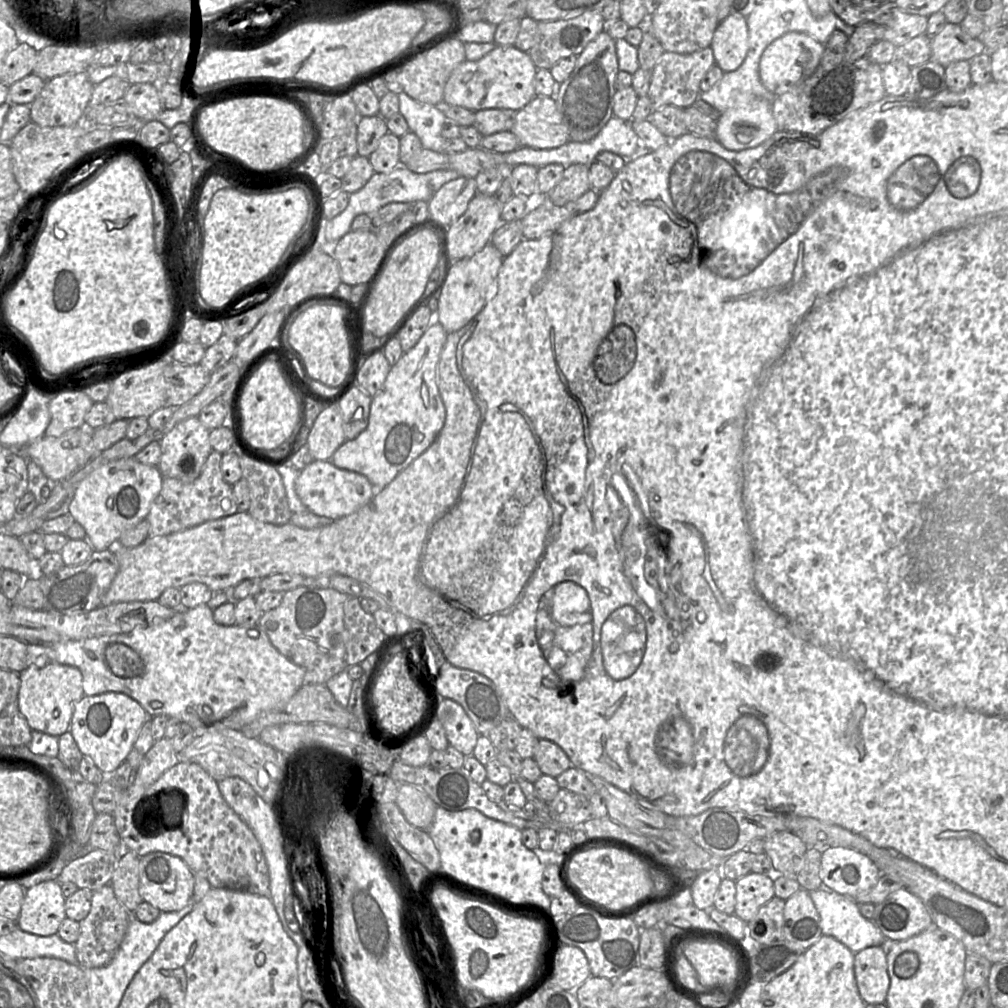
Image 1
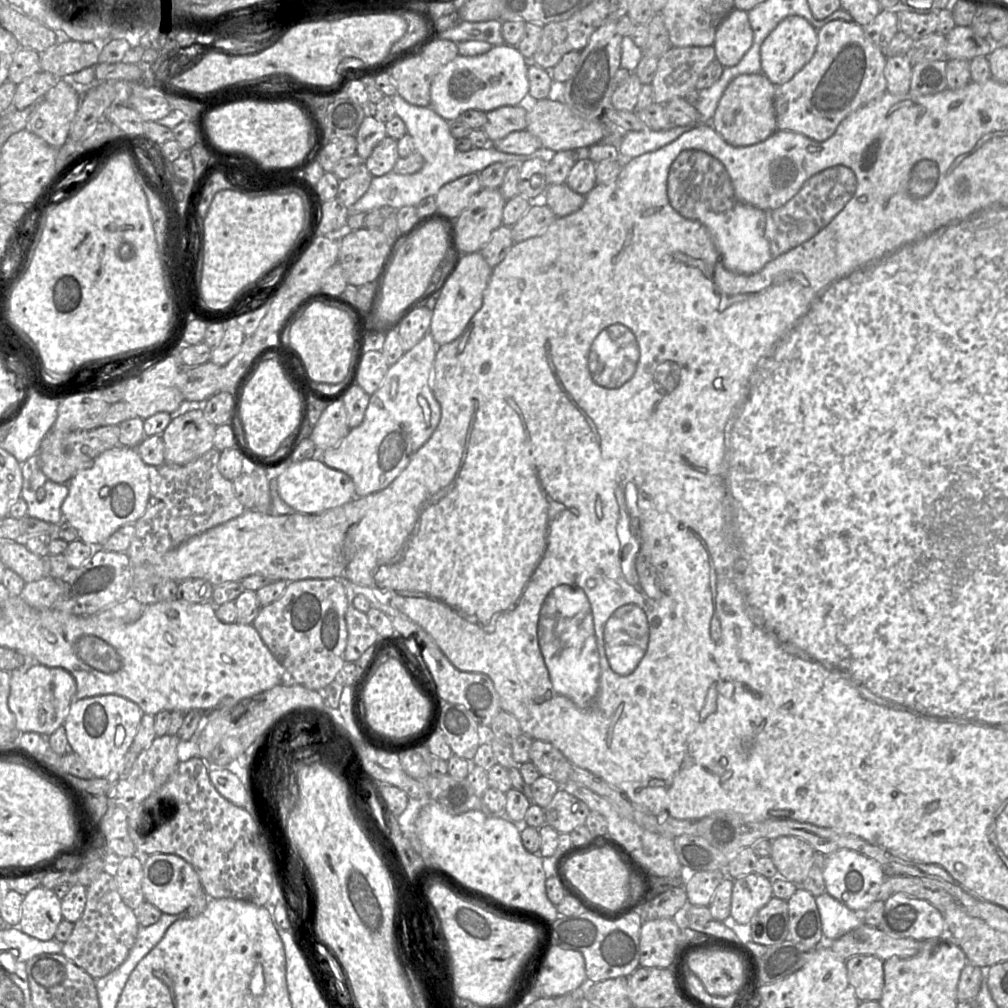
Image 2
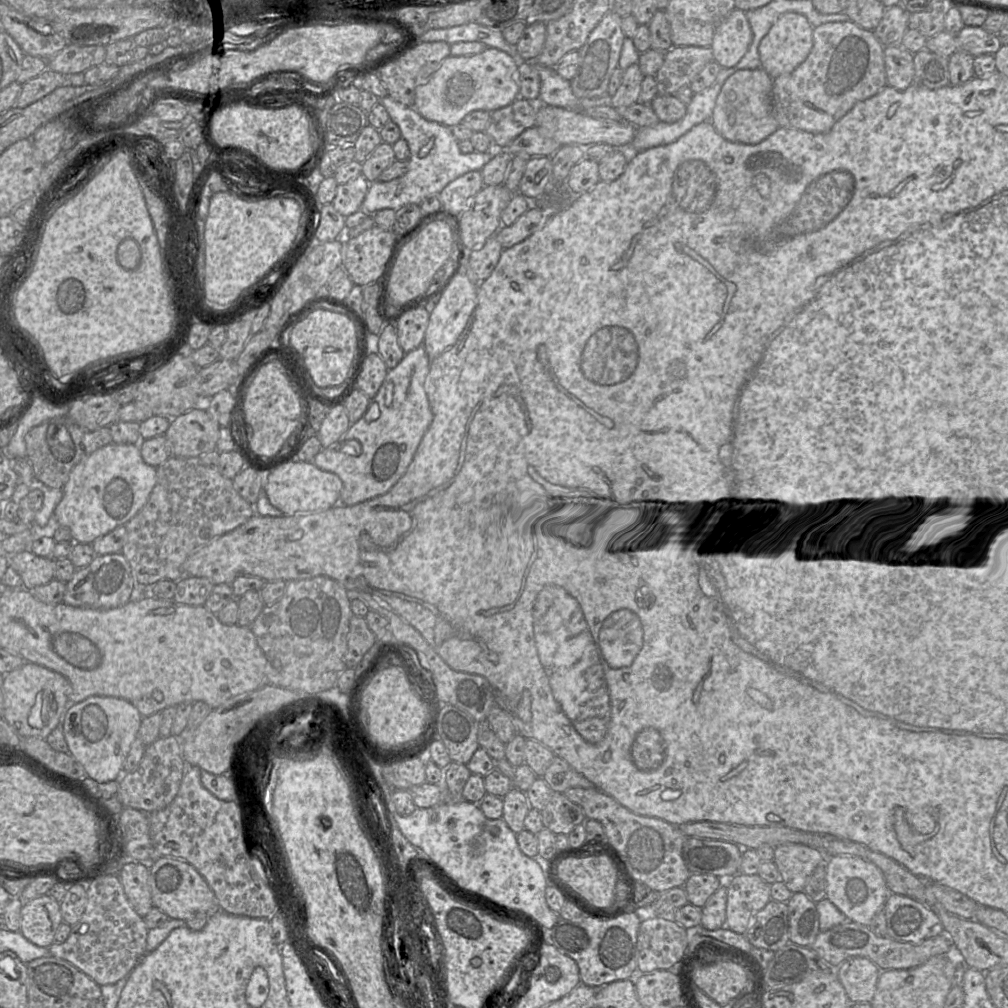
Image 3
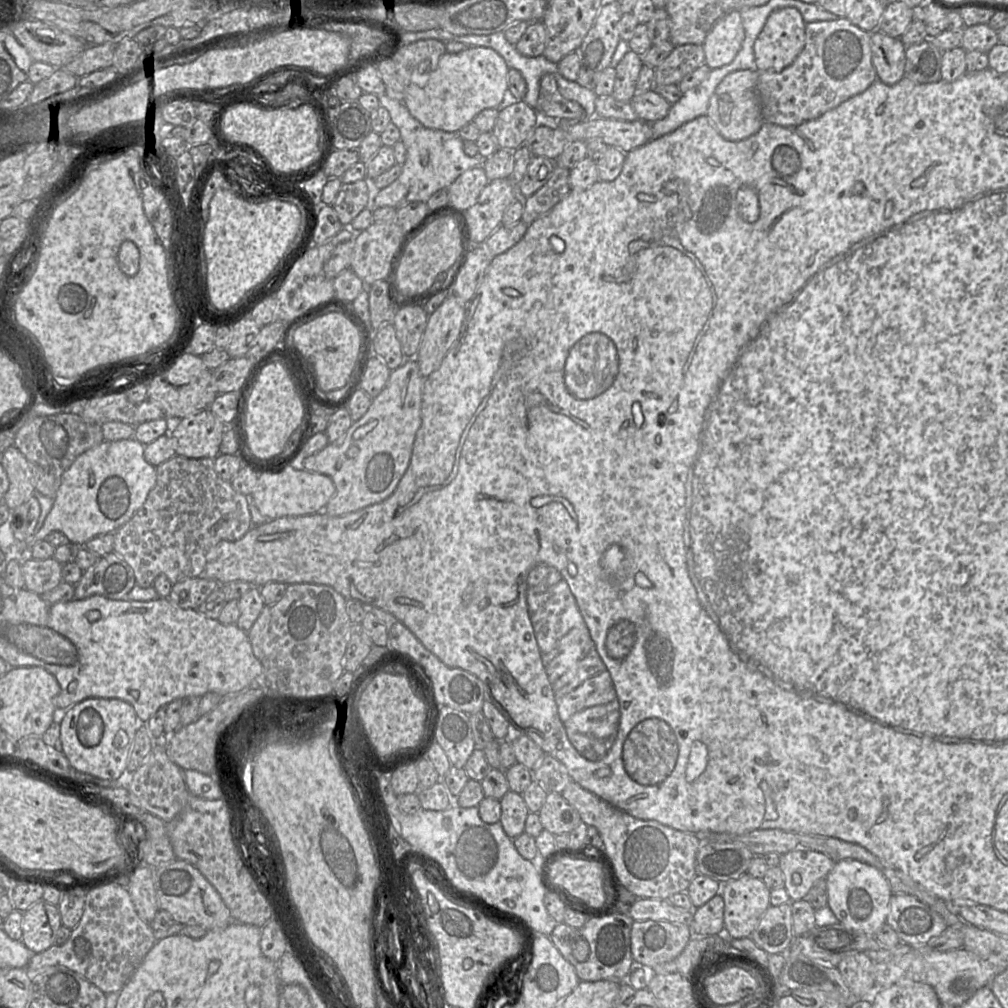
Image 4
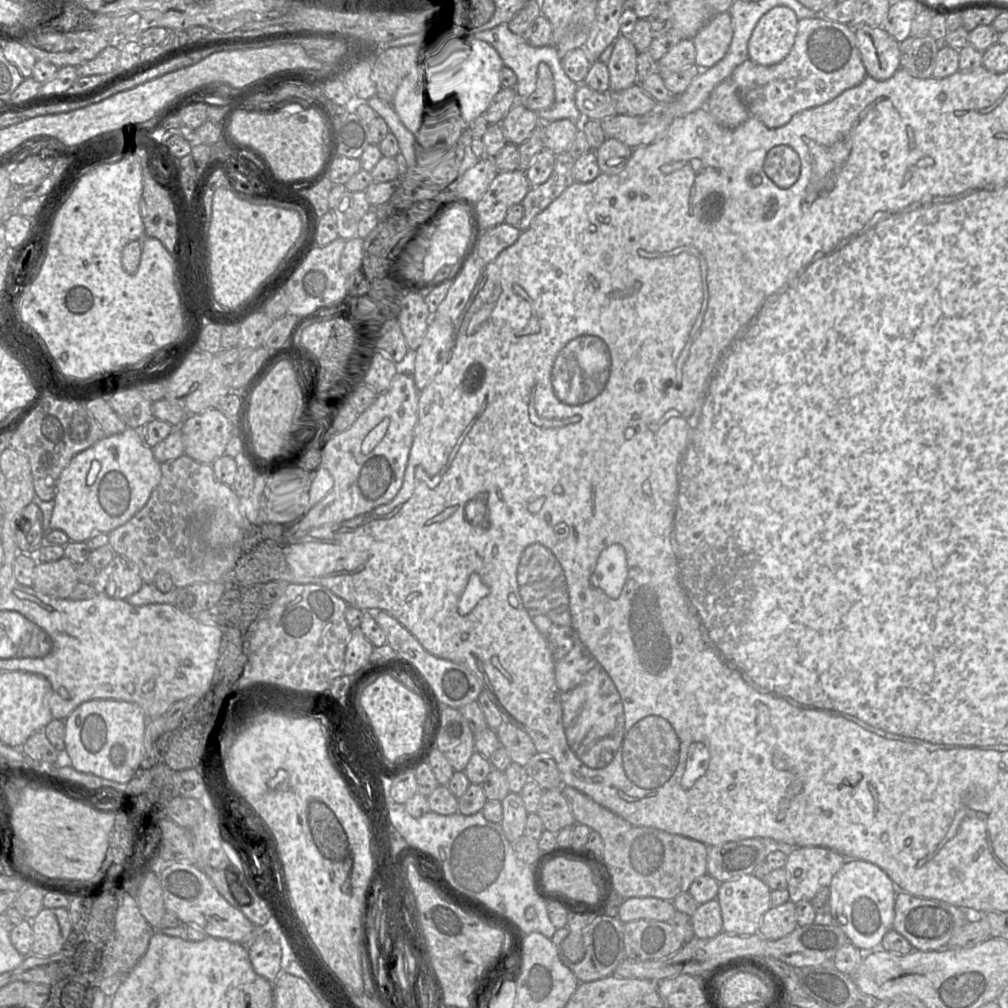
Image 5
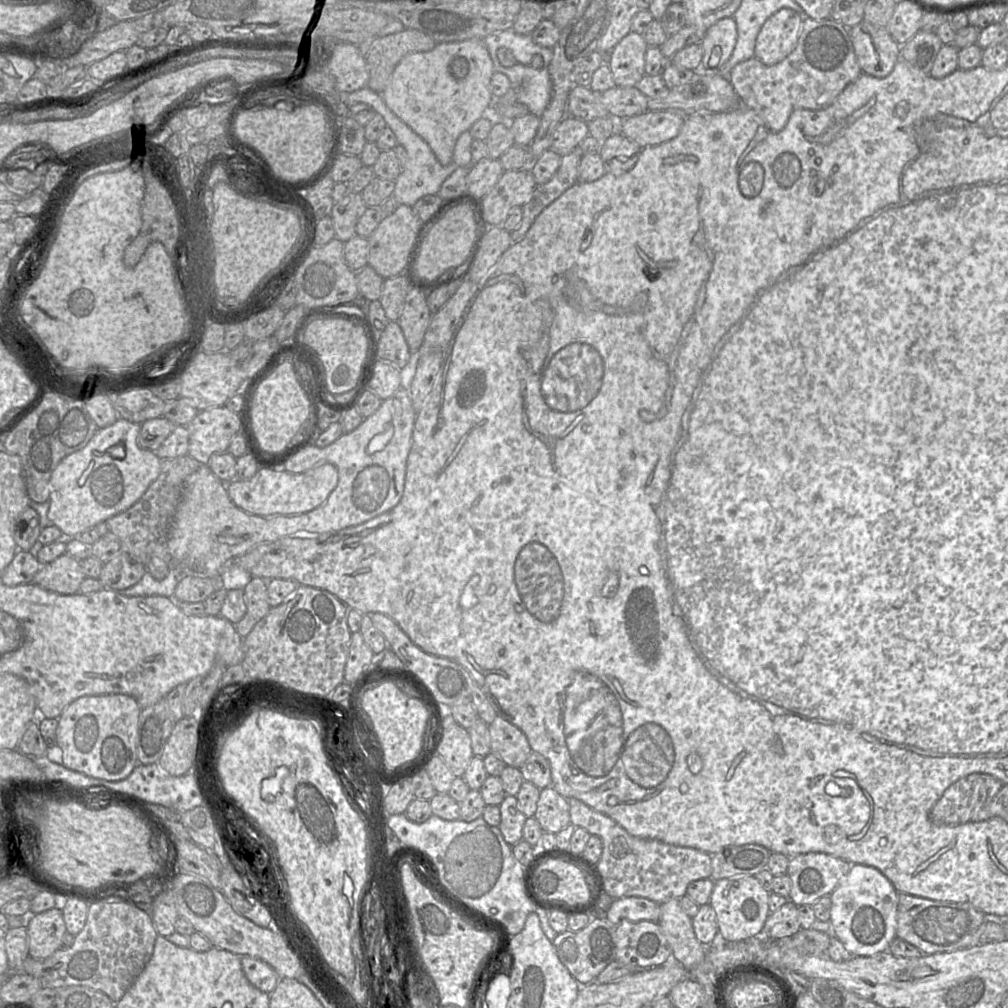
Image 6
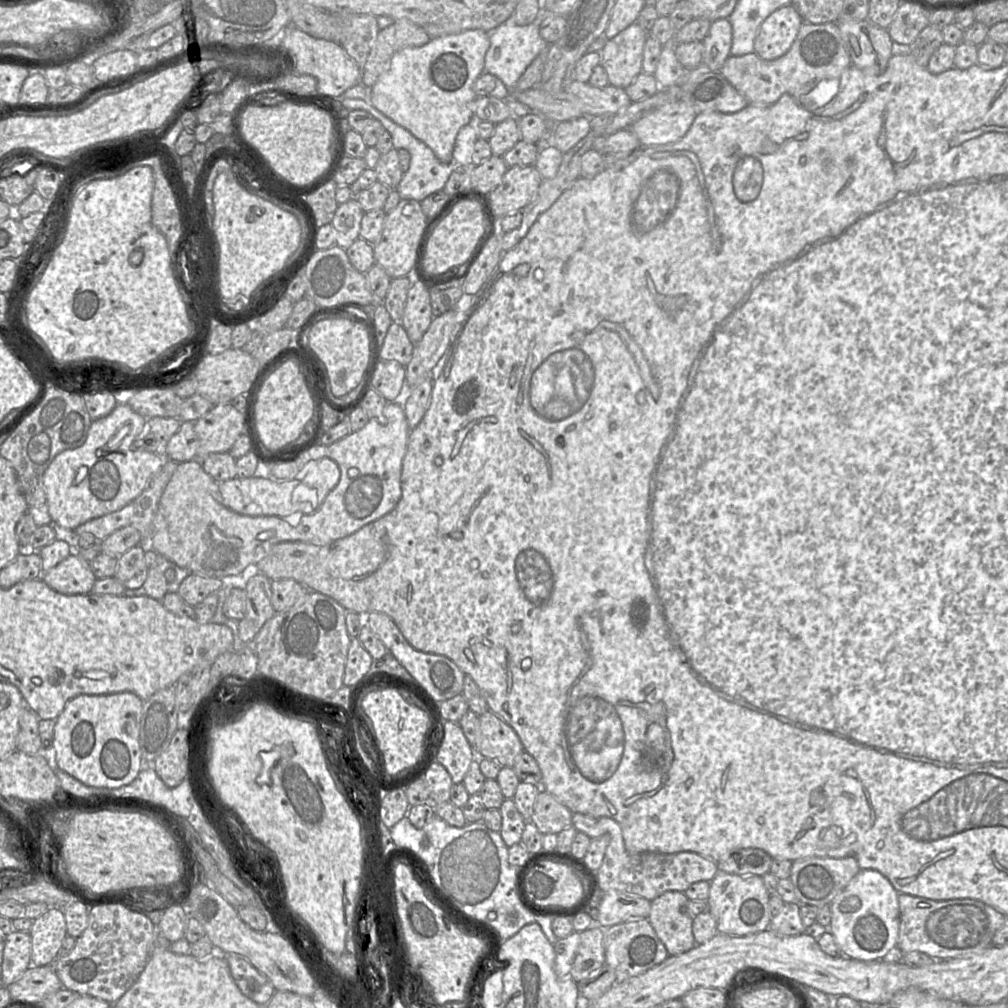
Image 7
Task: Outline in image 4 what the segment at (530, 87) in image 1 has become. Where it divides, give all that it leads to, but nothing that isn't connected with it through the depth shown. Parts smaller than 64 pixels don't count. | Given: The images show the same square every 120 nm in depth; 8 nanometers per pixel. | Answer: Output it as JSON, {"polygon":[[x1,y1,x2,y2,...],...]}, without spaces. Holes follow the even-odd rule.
{"polygon":[[473,46,458,53,446,52,424,85,409,84,402,102,424,127,458,132,481,111,500,108,508,101,508,71,505,60,491,48]]}

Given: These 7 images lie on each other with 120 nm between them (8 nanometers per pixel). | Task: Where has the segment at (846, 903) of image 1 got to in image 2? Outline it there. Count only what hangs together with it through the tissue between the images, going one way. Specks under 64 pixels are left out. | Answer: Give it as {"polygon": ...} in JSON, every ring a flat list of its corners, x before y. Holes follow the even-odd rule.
{"polygon":[[827,892,815,897,821,918,824,941,832,942,864,924,860,913,854,912]]}

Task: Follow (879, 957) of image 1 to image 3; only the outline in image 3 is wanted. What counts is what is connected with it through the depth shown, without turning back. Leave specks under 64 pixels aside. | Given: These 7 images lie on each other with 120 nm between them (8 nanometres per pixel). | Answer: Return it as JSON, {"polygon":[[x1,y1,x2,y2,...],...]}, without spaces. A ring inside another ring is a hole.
{"polygon":[[853,957,837,967,837,977,853,1003,870,1003,875,995,880,969,866,957]]}

